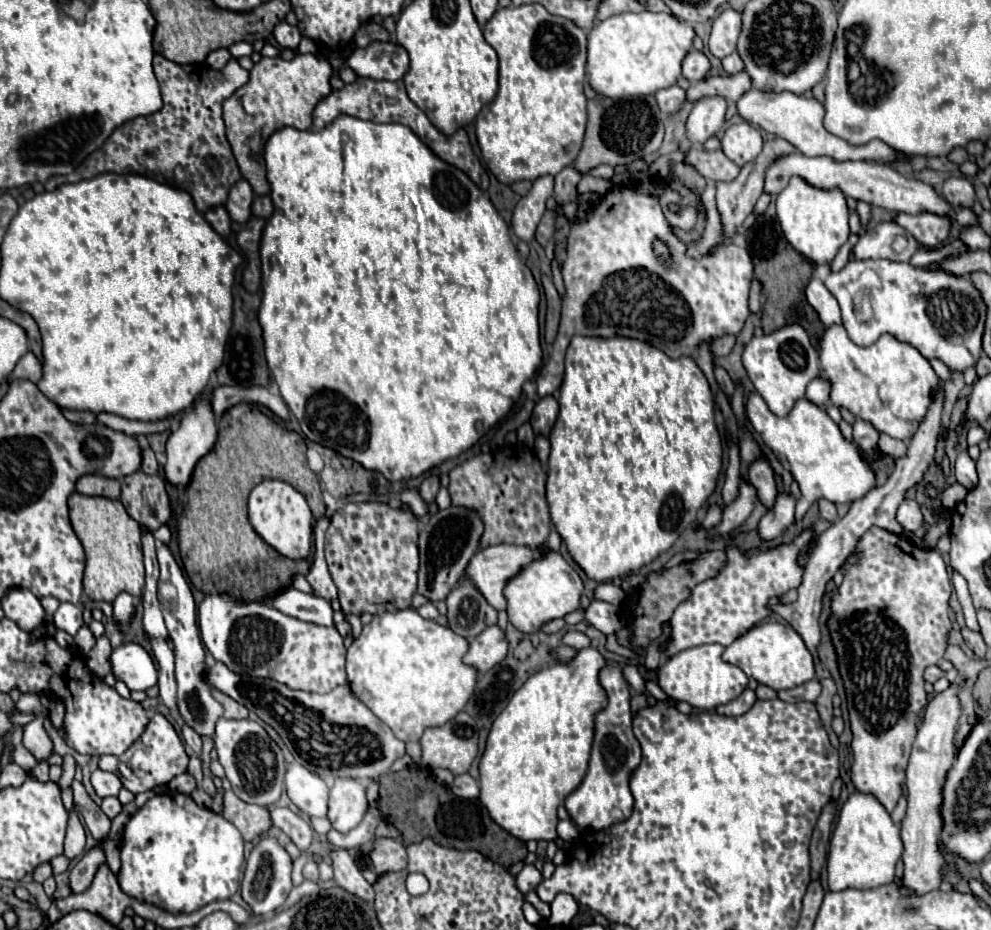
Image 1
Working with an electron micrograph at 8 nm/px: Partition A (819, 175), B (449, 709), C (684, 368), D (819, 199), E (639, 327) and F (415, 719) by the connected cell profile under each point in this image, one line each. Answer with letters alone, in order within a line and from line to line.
A
B F
C
D
E

